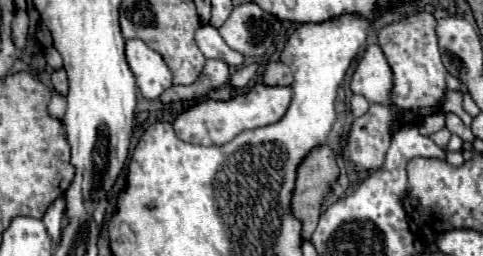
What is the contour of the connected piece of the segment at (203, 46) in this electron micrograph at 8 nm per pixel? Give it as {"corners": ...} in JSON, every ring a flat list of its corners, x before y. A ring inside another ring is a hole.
{"corners":[[211,24,201,26,201,28,197,30,195,40,197,40,197,46,199,46,199,50,203,52,203,56,209,58,209,60,223,60,223,62,229,64,231,68,239,68,239,66,243,66,243,62,245,62,245,56,243,56,241,52,229,48,229,46,225,44,225,40,221,38,219,30,213,28]]}

